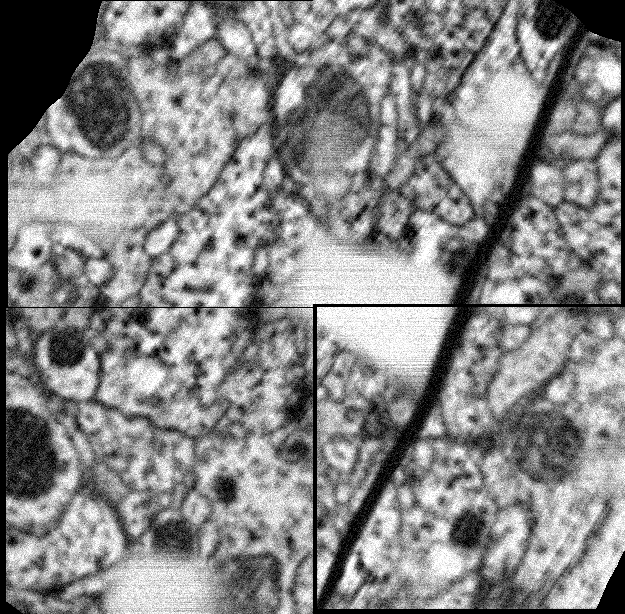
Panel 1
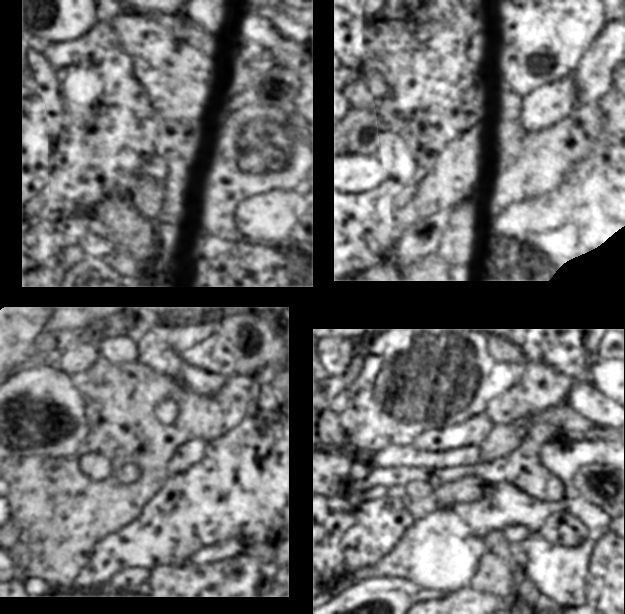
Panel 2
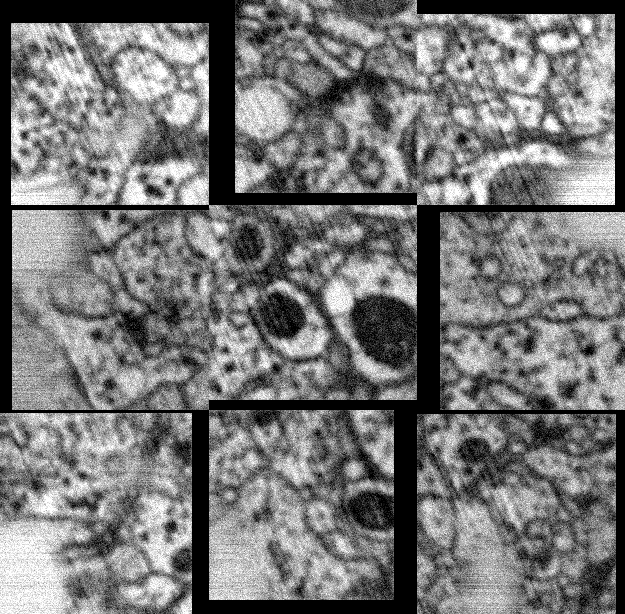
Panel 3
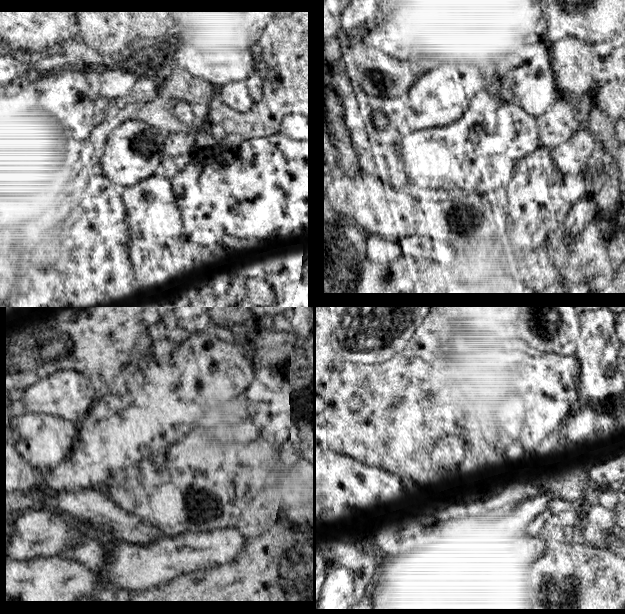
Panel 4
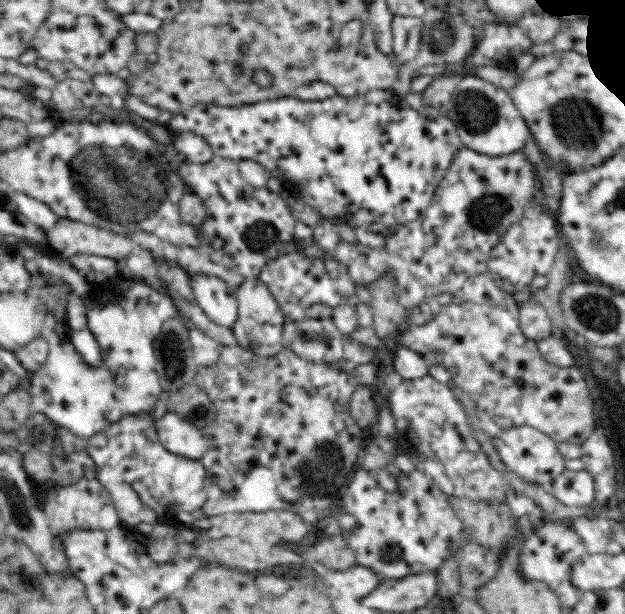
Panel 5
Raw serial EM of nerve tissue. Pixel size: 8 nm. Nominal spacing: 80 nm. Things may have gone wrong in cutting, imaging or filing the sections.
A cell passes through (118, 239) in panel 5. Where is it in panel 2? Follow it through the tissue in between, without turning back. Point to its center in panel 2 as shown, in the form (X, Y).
(475, 430)

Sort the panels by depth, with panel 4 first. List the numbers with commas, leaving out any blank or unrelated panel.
4, 1, 2, 3, 5

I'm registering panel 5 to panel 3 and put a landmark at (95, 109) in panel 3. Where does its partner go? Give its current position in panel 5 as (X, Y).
(485, 489)

